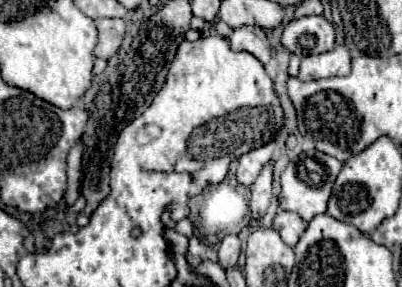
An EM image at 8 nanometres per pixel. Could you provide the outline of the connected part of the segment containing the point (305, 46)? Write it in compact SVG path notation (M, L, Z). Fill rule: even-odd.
M300 17L284 25L282 45L298 57L330 51L334 43L334 27L324 17Z

